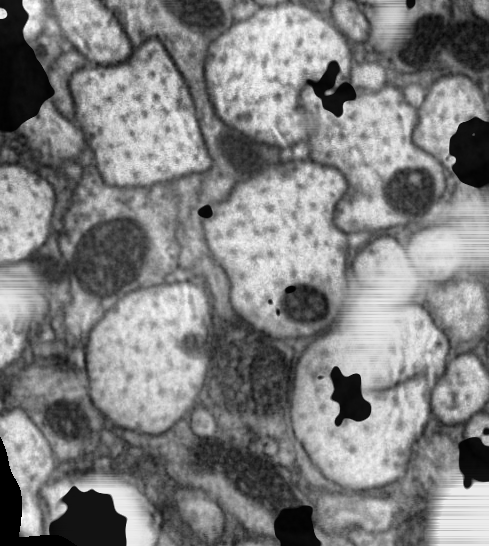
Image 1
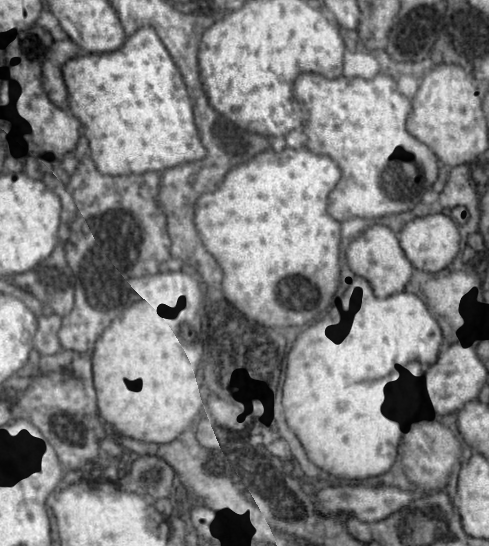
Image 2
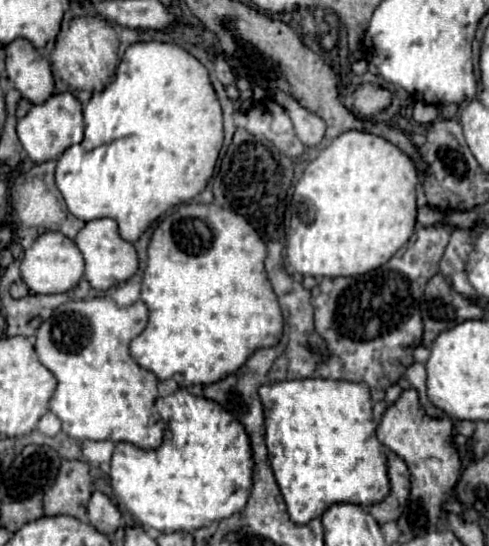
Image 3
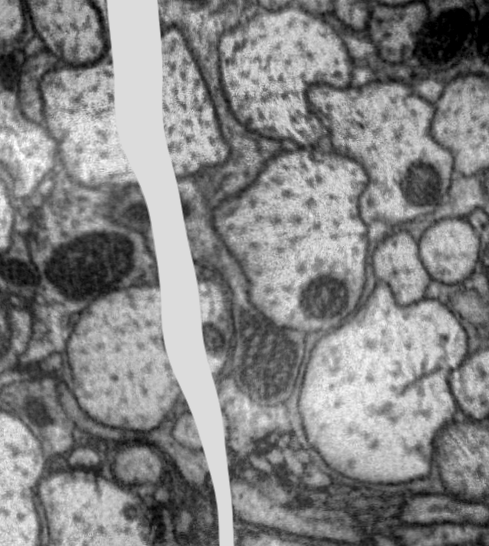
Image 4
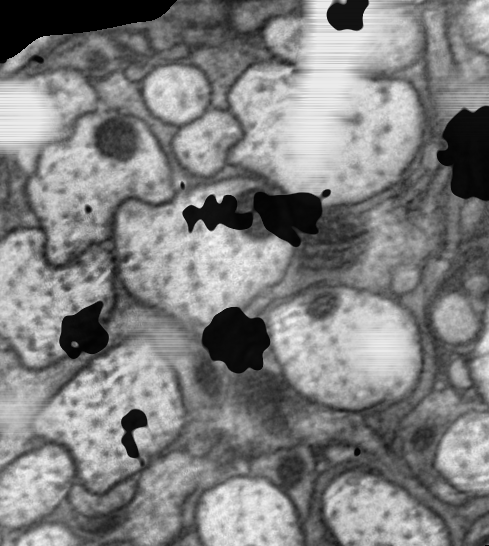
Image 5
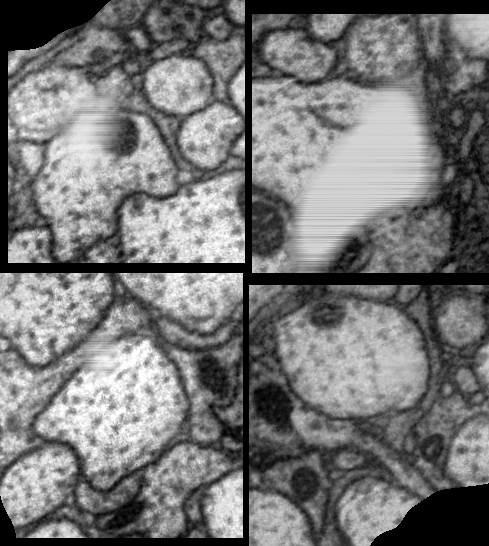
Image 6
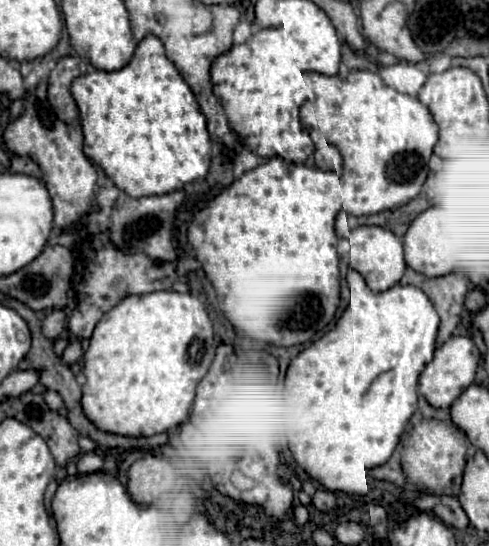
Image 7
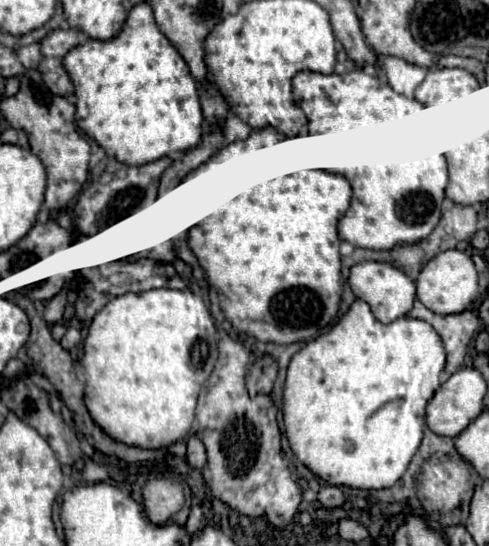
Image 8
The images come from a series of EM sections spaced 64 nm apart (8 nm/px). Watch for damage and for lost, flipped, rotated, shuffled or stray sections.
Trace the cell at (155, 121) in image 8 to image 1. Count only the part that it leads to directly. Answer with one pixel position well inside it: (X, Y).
(138, 117)

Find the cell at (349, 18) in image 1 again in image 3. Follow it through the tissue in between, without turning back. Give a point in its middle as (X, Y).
(105, 517)

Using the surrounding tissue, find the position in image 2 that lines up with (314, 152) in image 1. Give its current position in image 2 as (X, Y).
(307, 142)

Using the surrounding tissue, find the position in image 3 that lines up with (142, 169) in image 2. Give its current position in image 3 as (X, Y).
(324, 381)

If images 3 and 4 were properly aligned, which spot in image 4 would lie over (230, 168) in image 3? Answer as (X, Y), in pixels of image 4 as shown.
(291, 371)

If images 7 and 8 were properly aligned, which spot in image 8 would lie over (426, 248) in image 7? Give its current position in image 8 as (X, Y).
(438, 287)

